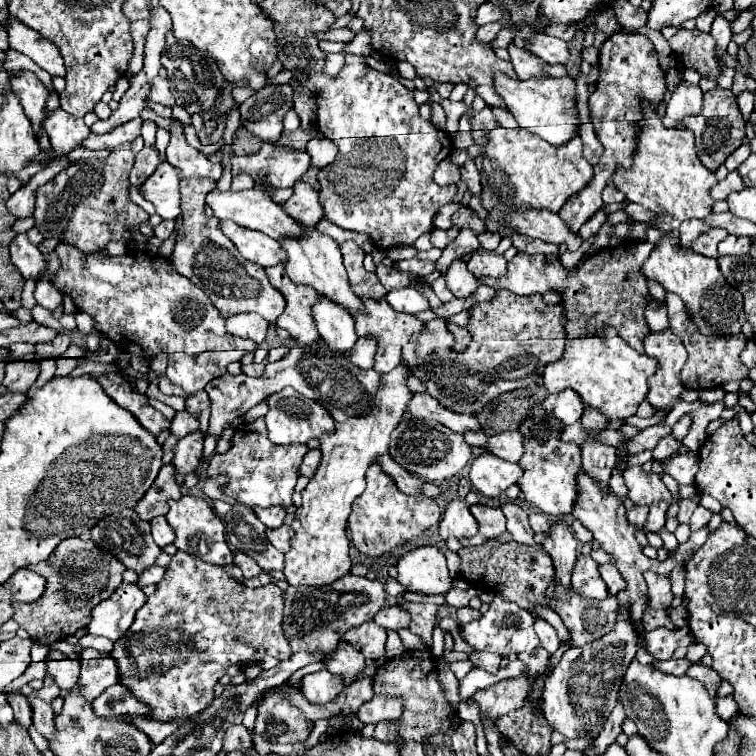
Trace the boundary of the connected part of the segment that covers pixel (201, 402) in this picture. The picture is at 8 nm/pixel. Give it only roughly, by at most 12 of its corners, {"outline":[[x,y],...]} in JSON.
{"outline":[[204,390],[186,398],[186,412],[208,432],[210,398]]}

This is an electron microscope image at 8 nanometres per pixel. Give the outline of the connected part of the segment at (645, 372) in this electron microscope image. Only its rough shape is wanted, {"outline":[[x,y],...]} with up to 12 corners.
{"outline":[[610,328],[544,370],[608,420],[636,414],[656,360]]}

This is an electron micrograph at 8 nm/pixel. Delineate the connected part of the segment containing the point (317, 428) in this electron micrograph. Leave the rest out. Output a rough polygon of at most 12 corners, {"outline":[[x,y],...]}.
{"outline":[[294,388],[268,398],[268,438],[308,444],[336,430],[332,416]]}

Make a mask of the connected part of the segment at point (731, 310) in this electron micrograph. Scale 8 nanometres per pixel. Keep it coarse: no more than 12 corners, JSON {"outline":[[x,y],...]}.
{"outline":[[662,238],[640,270],[708,338],[742,332],[744,298],[714,258]]}

